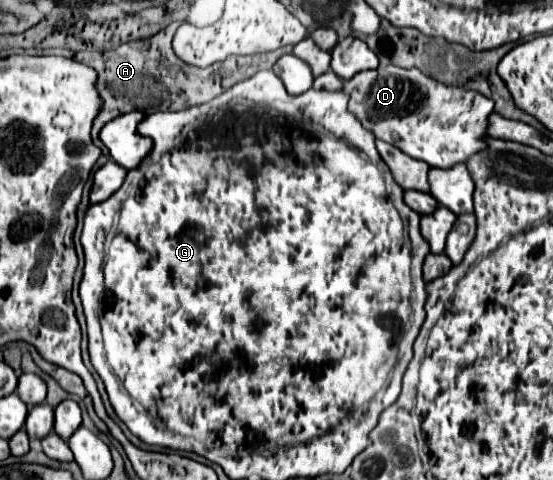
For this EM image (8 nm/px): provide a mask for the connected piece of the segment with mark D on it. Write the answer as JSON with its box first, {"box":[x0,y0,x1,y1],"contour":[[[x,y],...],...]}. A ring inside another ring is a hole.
{"box":[345,66,495,168],"contour":[[[401,66],[363,70],[345,84],[345,90],[351,96],[349,110],[367,130],[373,130],[379,140],[401,148],[407,156],[435,168],[453,168],[485,148],[489,116],[493,114],[495,104],[477,90],[441,84],[423,76],[419,68]]]}

